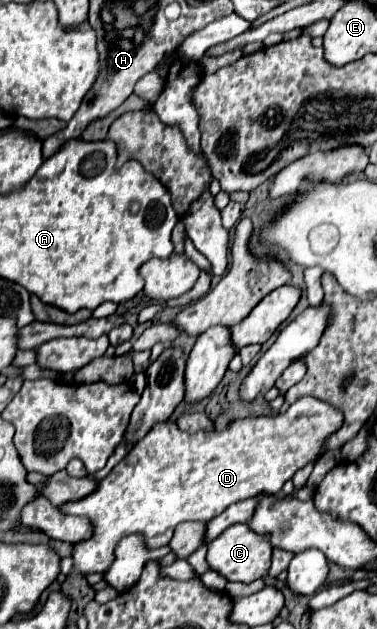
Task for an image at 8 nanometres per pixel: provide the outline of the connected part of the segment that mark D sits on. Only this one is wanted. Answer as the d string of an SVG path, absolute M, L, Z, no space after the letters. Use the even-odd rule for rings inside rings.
M304 397L290 405L286 413L272 413L260 417L238 419L222 431L212 433L184 433L176 423L164 421L152 427L152 431L140 439L130 453L108 473L106 479L98 481L96 491L78 499L76 503L64 503L58 509L66 515L82 515L92 523L92 537L86 541L72 543L72 563L84 577L90 573L104 573L114 563L116 545L132 533L144 535L144 543L150 549L158 549L170 543L176 525L184 521L210 521L220 515L232 503L258 495L258 493L280 493L284 481L292 479L296 469L304 467L308 461L318 459L322 453L324 439L342 425L342 413L332 405L318 401L314 397Z

